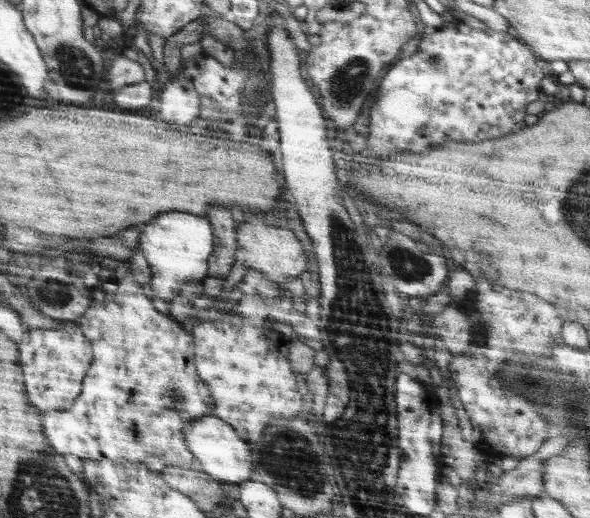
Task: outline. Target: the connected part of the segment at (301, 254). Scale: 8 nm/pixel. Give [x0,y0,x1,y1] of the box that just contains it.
[235,216,309,284]

